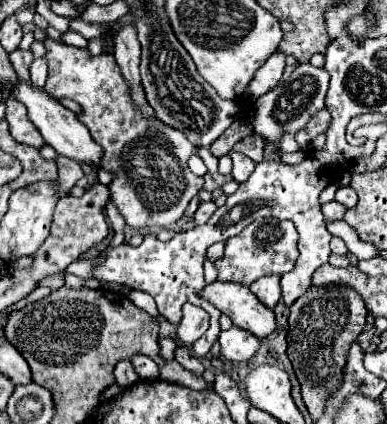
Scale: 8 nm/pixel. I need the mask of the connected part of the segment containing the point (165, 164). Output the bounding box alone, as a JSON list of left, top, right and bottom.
[44,37,204,229]

